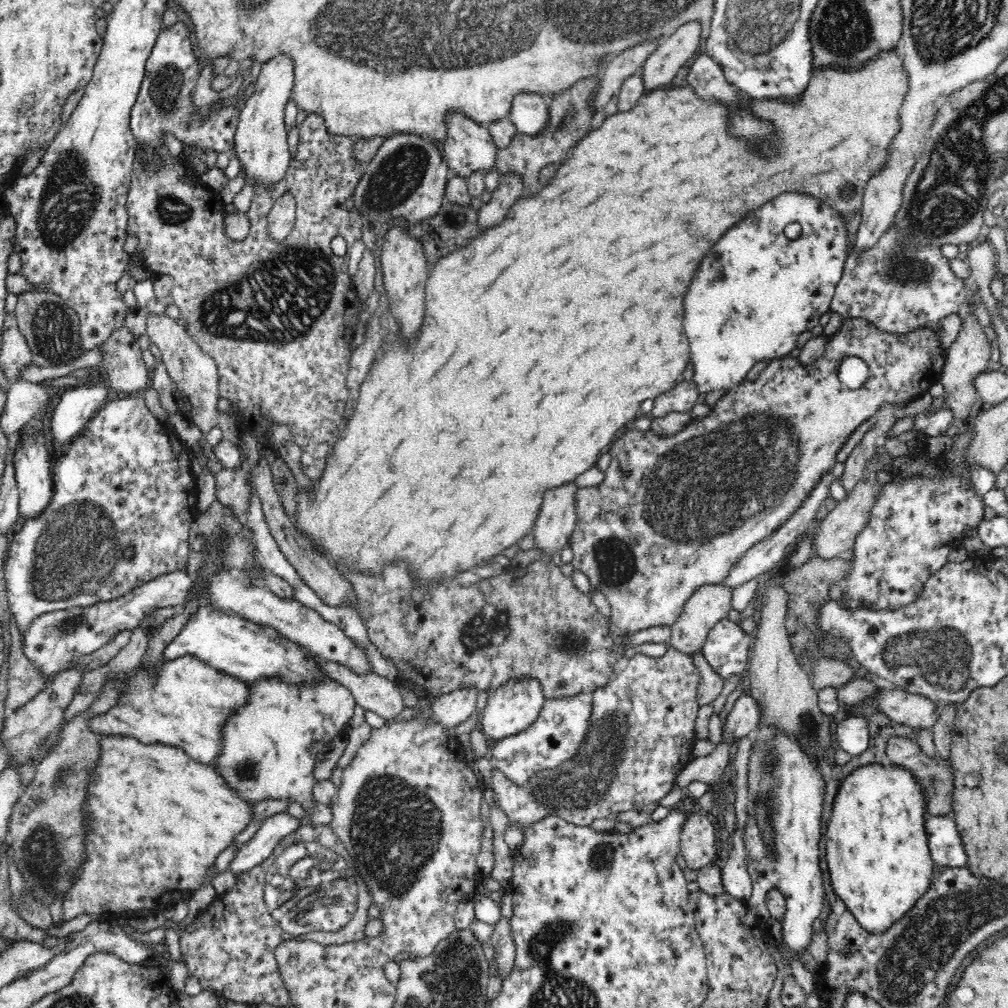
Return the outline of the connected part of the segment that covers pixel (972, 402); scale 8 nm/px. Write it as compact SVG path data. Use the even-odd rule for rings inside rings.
M970 312L962 321L960 332L946 353L946 363L939 382L946 391L945 408L953 412L954 418L969 422L980 404L974 381L982 372L989 371L994 366L991 362L992 348L978 317Z

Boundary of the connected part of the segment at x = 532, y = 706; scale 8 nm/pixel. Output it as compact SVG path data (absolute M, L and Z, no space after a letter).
M530 677L510 679L491 692L487 698L486 706L481 713L483 733L490 736L495 742L522 732L530 724L536 722L536 718L543 708L544 698L540 681Z

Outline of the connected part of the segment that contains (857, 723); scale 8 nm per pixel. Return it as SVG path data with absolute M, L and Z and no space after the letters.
M856 714L845 717L836 727L838 746L852 756L868 750L870 733L867 720Z

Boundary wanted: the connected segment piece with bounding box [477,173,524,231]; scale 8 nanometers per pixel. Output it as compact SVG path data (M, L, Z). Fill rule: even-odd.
M506 173L499 177L498 187L491 192L491 198L486 203L477 204L477 223L479 231L489 229L500 224L511 210L511 206L522 196L524 184L518 173Z

